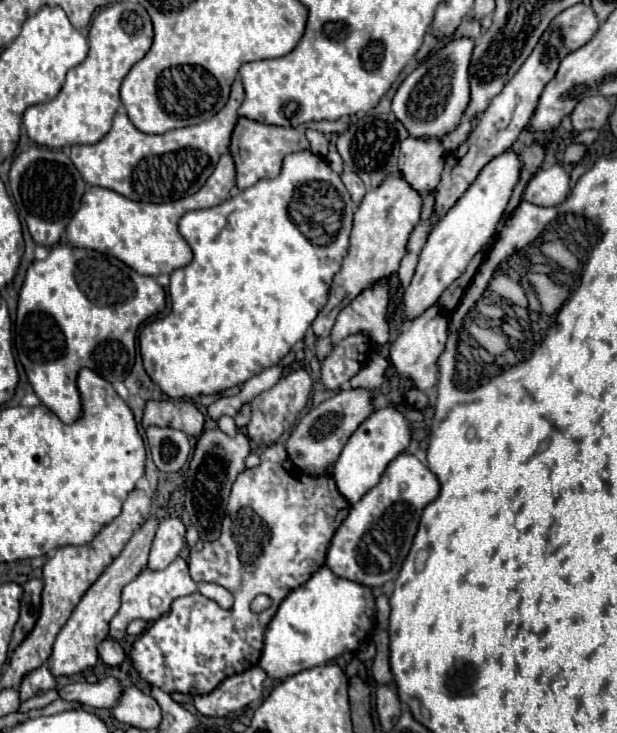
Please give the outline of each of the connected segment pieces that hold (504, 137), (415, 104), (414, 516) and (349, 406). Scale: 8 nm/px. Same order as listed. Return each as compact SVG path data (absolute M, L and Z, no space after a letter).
M578 2L570 8L566 8L564 12L560 12L550 22L546 32L542 34L542 40L536 44L536 48L532 50L528 60L512 76L512 80L502 88L502 92L490 102L486 112L480 116L476 128L468 136L468 140L462 142L454 152L450 152L446 156L446 166L444 166L444 172L442 172L442 180L438 184L438 196L436 196L436 206L434 206L434 216L436 218L442 218L456 204L456 200L468 190L468 186L476 180L480 170L492 158L496 158L498 154L502 154L504 150L508 150L514 144L518 134L526 128L526 124L530 120L530 114L534 112L534 106L538 104L540 92L544 90L546 82L550 82L554 78L562 58L566 54L578 50L580 46L584 46L596 34L596 30L598 30L596 14L584 2Z
M460 38L450 42L440 52L426 58L396 90L392 100L392 112L406 126L410 134L434 134L434 138L442 138L452 132L460 118L466 102L470 100L470 84L468 84L468 66L474 42L470 38Z
M410 452L398 454L384 470L378 486L374 486L370 492L366 492L362 500L352 504L346 520L340 524L340 528L336 530L336 534L328 546L324 564L336 576L358 582L368 588L376 588L376 586L382 586L382 584L398 578L398 570L402 568L402 562L406 560L406 554L410 550L410 542L414 540L414 530L418 530L418 518L420 518L424 506L428 506L436 496L438 496L438 478L434 478L434 474L414 454L410 454Z
M342 390L336 396L324 400L320 406L312 408L308 414L300 418L294 432L286 442L286 452L296 468L300 468L308 476L322 476L326 468L336 462L346 440L352 432L370 416L372 412L372 394L368 390Z

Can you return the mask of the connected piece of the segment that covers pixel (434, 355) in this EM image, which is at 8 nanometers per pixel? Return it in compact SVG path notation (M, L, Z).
M438 306L428 308L422 316L412 320L410 326L404 332L400 332L400 336L392 342L388 360L394 368L394 374L402 380L412 380L418 390L434 388L436 374L438 374L436 360L444 350L446 338L448 338L448 320L446 320L446 316L442 314L442 310L438 310Z

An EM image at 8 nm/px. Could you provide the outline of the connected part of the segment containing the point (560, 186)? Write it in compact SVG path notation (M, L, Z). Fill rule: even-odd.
M560 164L538 170L524 190L524 200L538 206L558 206L570 192L570 178Z

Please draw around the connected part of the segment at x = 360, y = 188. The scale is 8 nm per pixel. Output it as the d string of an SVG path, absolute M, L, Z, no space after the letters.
M344 170L344 172L340 174L340 178L342 178L344 186L348 188L352 200L358 204L358 202L362 200L362 194L366 194L366 186L364 186L364 182L362 182L362 180L358 178L358 174L354 174L352 170Z

